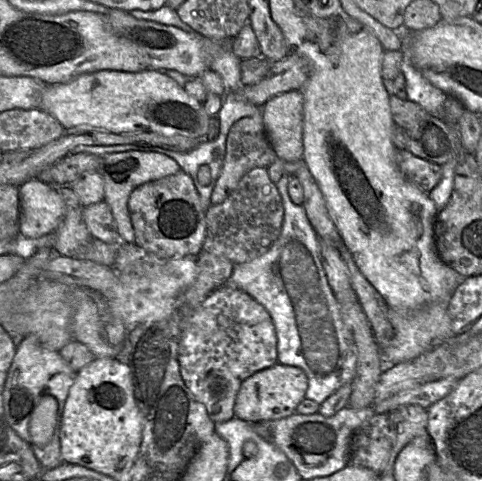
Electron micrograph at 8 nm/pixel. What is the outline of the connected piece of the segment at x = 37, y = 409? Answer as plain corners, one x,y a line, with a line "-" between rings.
43,396
32,409
29,421
31,442
38,446
46,445
56,428
57,404
53,397

